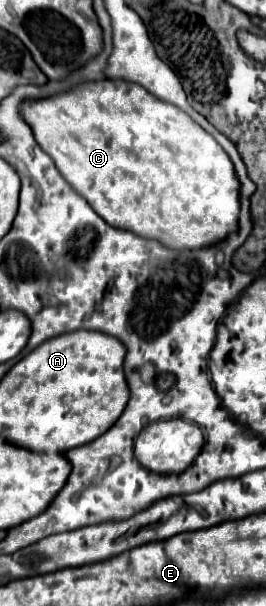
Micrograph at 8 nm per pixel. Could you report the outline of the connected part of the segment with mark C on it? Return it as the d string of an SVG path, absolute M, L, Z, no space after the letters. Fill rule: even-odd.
M123 80L87 82L87 84L81 84L81 86L77 86L69 92L53 96L53 98L25 102L23 104L23 118L27 120L27 124L31 124L37 144L53 158L53 162L55 162L57 170L61 172L61 176L93 206L93 210L107 224L111 224L115 228L121 228L121 230L129 230L129 232L133 232L141 238L147 238L147 240L157 240L169 250L203 250L203 248L209 248L209 246L215 246L215 244L227 240L231 234L235 234L239 230L241 182L235 174L235 166L233 166L231 158L227 154L223 154L223 148L219 146L219 142L211 134L207 134L195 120L191 120L183 110L155 98L153 94L143 90L143 86L123 82Z

